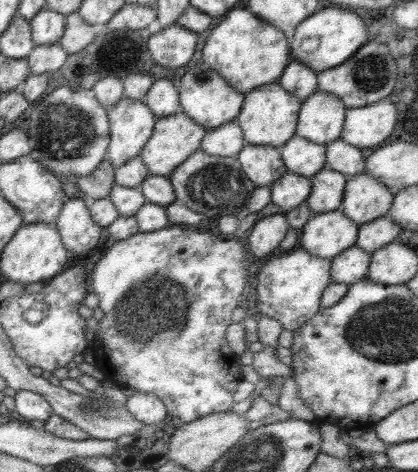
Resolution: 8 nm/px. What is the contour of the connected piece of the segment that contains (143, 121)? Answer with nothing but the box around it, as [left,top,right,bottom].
[105,97,157,168]

